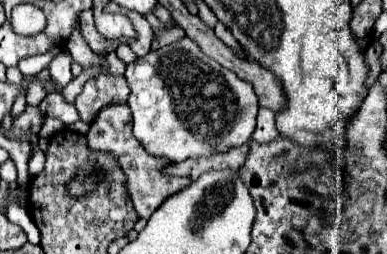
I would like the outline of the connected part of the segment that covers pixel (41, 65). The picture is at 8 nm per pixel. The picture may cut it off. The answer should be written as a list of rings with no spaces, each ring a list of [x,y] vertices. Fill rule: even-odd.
[[[53,51],[43,53],[43,55],[35,55],[35,57],[25,57],[25,59],[21,59],[19,69],[25,77],[33,77],[41,69],[45,69],[51,63],[51,59],[53,59]]]

